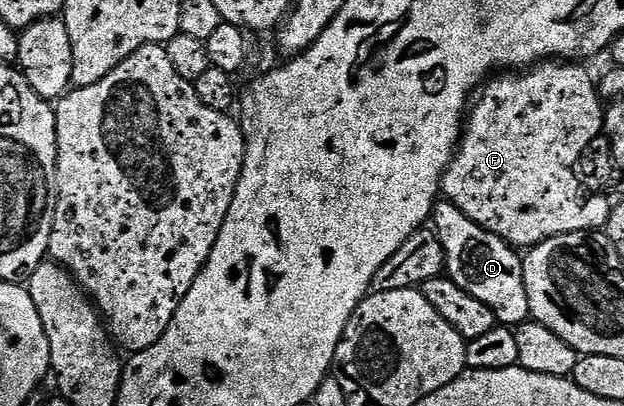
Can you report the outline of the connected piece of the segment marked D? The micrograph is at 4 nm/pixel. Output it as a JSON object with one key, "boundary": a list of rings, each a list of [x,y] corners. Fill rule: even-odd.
{"boundary":[[[446,198],[436,203],[433,216],[433,224],[436,224],[434,227],[441,233],[443,247],[448,253],[455,252],[458,248],[463,252],[471,252],[463,264],[461,277],[467,292],[473,294],[477,302],[485,302],[485,306],[493,310],[500,325],[518,326],[528,323],[531,320],[531,307],[523,273],[524,257],[497,234],[477,226],[477,222],[470,220],[458,206]]]}

